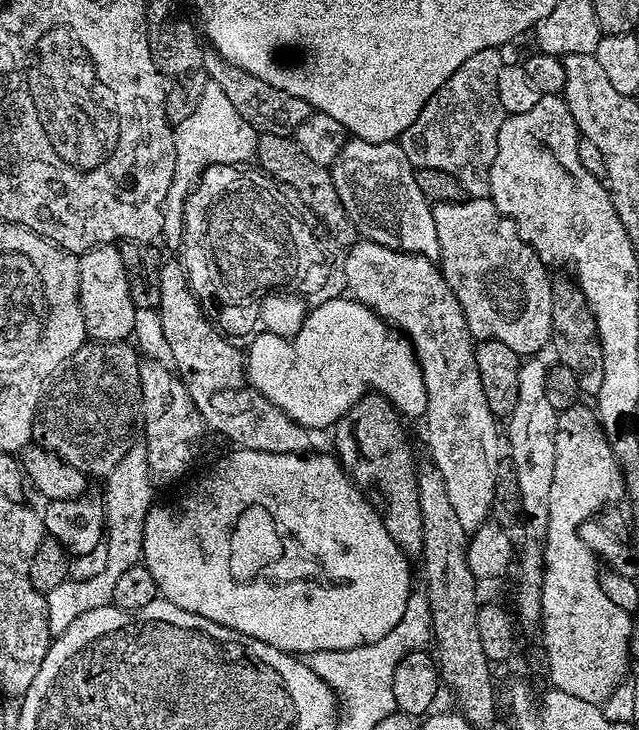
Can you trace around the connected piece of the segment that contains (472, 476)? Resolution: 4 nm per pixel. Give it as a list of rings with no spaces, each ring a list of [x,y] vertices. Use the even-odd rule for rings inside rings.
[[[365,239],[351,245],[345,252],[348,253],[342,256],[343,283],[348,284],[349,290],[352,291],[349,292],[351,299],[373,308],[381,320],[395,325],[416,351],[428,395],[426,421],[428,420],[428,448],[432,451],[430,459],[445,479],[446,493],[449,494],[450,503],[454,506],[459,521],[466,532],[471,534],[481,528],[494,512],[494,470],[502,458],[502,432],[501,429],[500,432],[496,429],[498,418],[490,410],[486,394],[482,390],[482,378],[478,378],[476,350],[468,323],[462,314],[462,306],[450,290],[443,272],[425,256],[399,252]]]

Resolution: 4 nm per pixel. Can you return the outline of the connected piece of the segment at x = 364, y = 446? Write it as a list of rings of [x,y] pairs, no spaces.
[[[369,394],[348,410],[334,425],[336,449],[334,455],[340,461],[349,478],[372,503],[382,518],[390,538],[405,554],[419,553],[423,546],[422,510],[419,509],[417,457],[412,457],[408,436],[404,433],[400,414],[385,396]]]

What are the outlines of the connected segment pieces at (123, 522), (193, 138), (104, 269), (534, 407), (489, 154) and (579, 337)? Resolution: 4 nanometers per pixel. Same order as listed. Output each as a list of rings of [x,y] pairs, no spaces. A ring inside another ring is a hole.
[[[138,446],[131,449],[129,453],[124,455],[122,462],[118,462],[118,466],[114,466],[114,470],[110,470],[110,474],[103,484],[104,531],[108,545],[106,570],[102,570],[102,574],[97,574],[95,578],[69,579],[66,586],[47,592],[49,633],[62,633],[66,630],[66,626],[70,626],[70,622],[74,618],[78,618],[86,610],[94,610],[111,604],[114,598],[114,582],[118,582],[122,570],[130,570],[130,566],[143,561],[144,523],[146,522],[146,514],[154,503],[154,497],[152,497],[154,481],[150,474],[148,457],[144,452],[141,452]]]
[[[208,83],[202,90],[202,98],[198,98],[198,106],[194,106],[194,114],[190,114],[190,118],[175,125],[172,133],[176,165],[170,194],[166,194],[166,202],[162,209],[164,221],[160,231],[165,249],[166,247],[172,250],[179,249],[184,233],[184,203],[200,173],[212,164],[247,165],[256,155],[257,135],[254,126],[250,126],[250,122],[246,122],[246,118],[242,118],[242,114],[234,110],[234,105],[230,102],[230,98],[226,98],[222,86]]]
[[[102,244],[99,248],[91,248],[83,253],[79,261],[80,305],[85,333],[96,342],[128,340],[135,330],[135,312],[138,304],[134,299],[130,269],[124,263],[120,248],[116,244]]]
[[[539,355],[527,357],[518,370],[518,402],[507,417],[506,444],[512,447],[510,459],[514,474],[518,474],[518,494],[520,512],[528,519],[528,532],[536,538],[543,537],[548,529],[548,503],[550,502],[550,482],[554,478],[554,442],[556,441],[556,418],[554,406],[546,398],[547,363],[540,361]]]
[[[500,48],[478,50],[478,54],[470,54],[450,78],[428,99],[426,106],[414,118],[414,122],[400,136],[398,143],[412,163],[413,169],[429,168],[430,170],[446,170],[446,174],[454,174],[464,187],[465,193],[472,198],[488,196],[490,186],[490,170],[494,166],[494,154],[498,154],[498,130],[506,115],[502,102],[498,102],[498,74],[502,67]]]
[[[567,275],[552,280],[552,338],[551,351],[556,351],[555,359],[562,366],[567,366],[578,378],[578,386],[585,397],[595,398],[602,390],[604,373],[604,355],[602,342],[598,334],[596,319],[582,294],[579,284]]]

